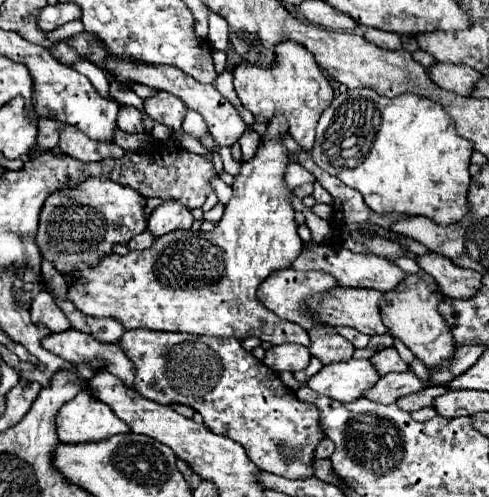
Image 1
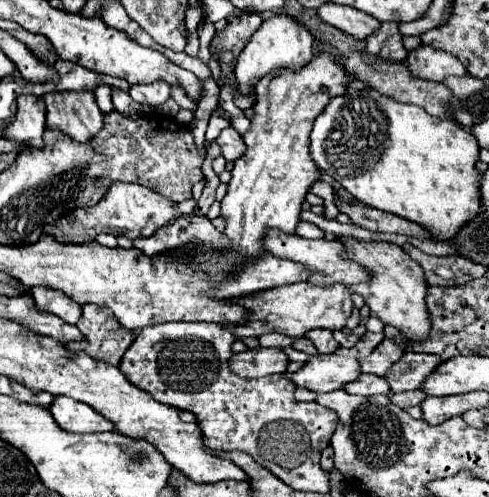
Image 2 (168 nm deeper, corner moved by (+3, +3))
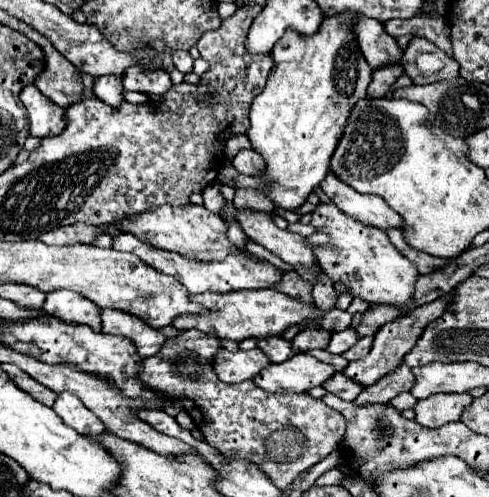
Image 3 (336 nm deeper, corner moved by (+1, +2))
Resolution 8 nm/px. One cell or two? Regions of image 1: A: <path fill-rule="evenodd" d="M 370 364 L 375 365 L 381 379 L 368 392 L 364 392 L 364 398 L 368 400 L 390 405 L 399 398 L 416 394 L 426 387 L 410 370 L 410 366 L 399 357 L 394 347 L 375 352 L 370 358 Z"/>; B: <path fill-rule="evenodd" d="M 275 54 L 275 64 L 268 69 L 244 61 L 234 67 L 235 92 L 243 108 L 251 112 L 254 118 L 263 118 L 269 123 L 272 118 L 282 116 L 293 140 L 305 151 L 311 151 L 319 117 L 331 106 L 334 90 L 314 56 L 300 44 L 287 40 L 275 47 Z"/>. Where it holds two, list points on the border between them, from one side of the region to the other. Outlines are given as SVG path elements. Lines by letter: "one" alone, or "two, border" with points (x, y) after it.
A: two, border (409, 369), (401, 372), (390, 372), (381, 376)
B: one

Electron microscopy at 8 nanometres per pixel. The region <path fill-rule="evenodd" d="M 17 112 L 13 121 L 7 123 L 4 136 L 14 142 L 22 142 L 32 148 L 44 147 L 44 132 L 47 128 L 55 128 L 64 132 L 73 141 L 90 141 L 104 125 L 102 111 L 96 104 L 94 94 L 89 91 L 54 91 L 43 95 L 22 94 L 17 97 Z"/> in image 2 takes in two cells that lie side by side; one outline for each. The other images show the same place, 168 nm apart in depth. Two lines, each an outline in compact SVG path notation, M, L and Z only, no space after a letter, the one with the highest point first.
M54 91L43 95L47 128L64 132L73 141L90 141L104 125L102 111L89 91Z
M22 94L17 97L17 112L13 121L7 123L4 136L14 142L22 142L32 148L44 147L44 132L47 129L46 108L43 97Z

